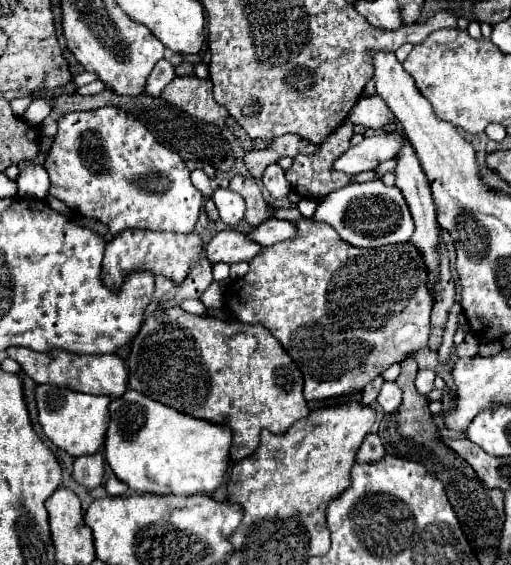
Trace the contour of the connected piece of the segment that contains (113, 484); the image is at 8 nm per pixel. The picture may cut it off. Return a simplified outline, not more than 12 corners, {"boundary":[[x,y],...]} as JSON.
{"boundary":[[114,476],[104,484],[110,496],[122,496],[128,486]]}

